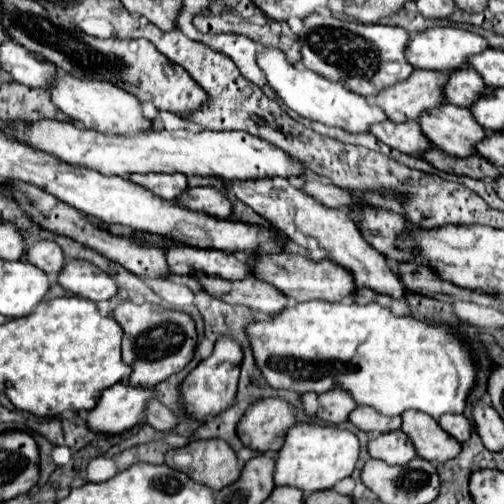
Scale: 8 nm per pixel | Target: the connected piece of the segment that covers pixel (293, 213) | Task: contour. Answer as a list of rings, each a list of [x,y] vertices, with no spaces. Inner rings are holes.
[[[265,178],[265,180],[245,180],[245,182],[229,182],[233,192],[241,202],[251,206],[257,214],[267,218],[275,228],[279,228],[289,240],[303,246],[311,260],[331,260],[345,270],[351,272],[353,282],[357,288],[371,288],[379,294],[385,294],[393,300],[407,300],[405,288],[391,270],[391,266],[385,262],[385,256],[375,252],[371,248],[361,232],[353,216],[343,210],[331,210],[323,208],[317,200],[311,200],[311,196],[303,196],[299,188],[293,188],[287,178]]]

